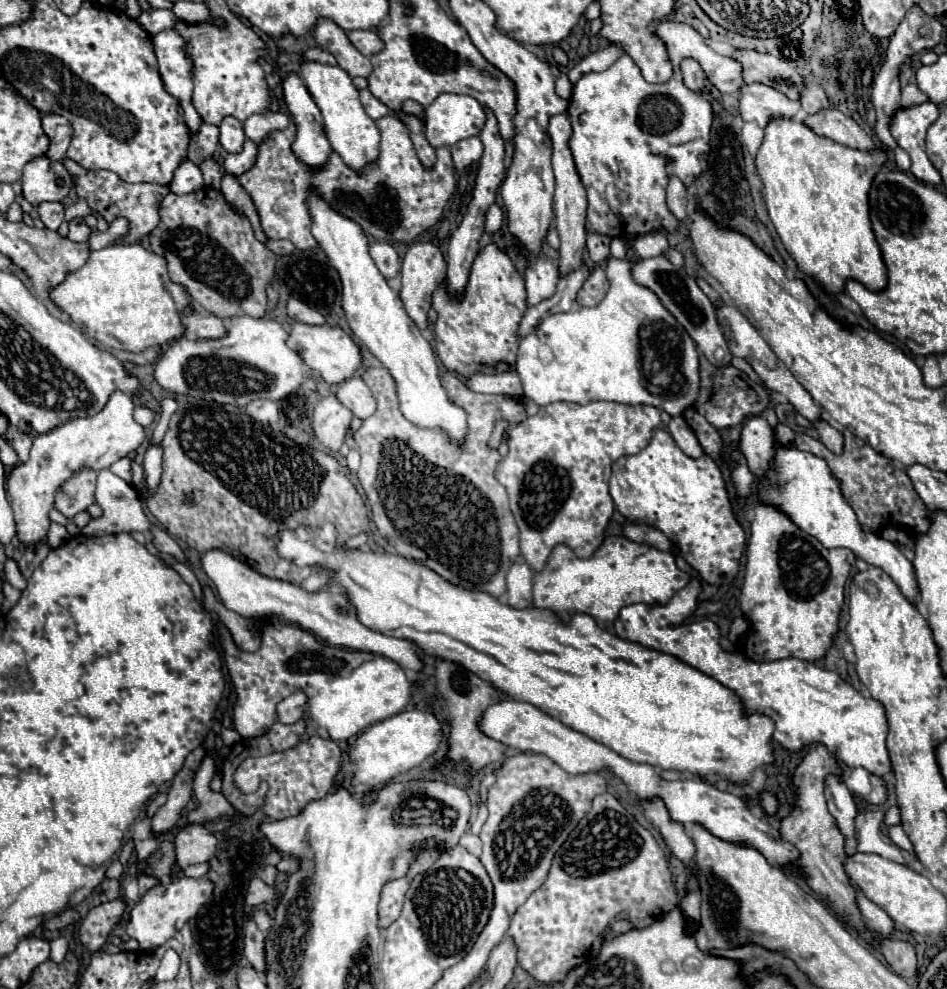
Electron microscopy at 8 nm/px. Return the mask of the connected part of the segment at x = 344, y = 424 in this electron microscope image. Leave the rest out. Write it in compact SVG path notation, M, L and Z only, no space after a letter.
M329 394L325 396L317 406L313 414L313 430L317 440L327 446L333 452L339 452L343 440L345 440L345 430L351 424L353 414L339 404L339 400Z

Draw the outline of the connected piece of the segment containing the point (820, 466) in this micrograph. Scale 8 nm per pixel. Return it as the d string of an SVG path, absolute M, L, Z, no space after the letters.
M777 446L773 468L771 468L771 472L767 472L767 476L763 480L757 480L749 472L745 458L737 450L733 450L733 458L739 460L739 464L733 468L733 482L737 486L739 496L747 496L747 498L753 496L765 504L775 504L777 508L787 512L787 516L791 516L791 520L795 520L795 524L799 528L803 528L807 534L815 536L825 548L841 546L841 548L853 550L855 556L863 558L867 564L877 566L883 572L887 572L909 602L913 602L913 604L917 602L919 586L917 586L917 576L915 576L913 564L901 554L897 544L893 544L873 532L861 530L853 508L843 498L841 482L835 478L835 474L831 472L831 468L827 466L827 462L823 458L817 458L809 452L801 452L795 446Z

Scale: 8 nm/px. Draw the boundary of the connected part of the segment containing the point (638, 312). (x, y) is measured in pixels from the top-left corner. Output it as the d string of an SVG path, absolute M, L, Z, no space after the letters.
M629 250L625 260L607 260L607 278L611 288L601 304L593 308L579 306L571 312L553 314L539 324L537 330L521 338L517 354L517 374L523 382L523 392L539 406L559 400L587 404L591 400L611 400L621 404L653 404L671 416L681 416L699 392L699 354L695 342L685 328L665 310L659 298L633 282L631 264L637 260Z

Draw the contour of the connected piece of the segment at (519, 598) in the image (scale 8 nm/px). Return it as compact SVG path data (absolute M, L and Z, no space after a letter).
M515 562L507 574L507 604L513 608L531 608L531 578L533 570L525 562Z

